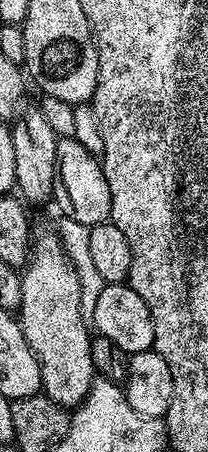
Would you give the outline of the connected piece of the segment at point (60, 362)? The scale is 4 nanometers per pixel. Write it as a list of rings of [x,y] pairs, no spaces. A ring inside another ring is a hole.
[[[46,231],[39,239],[37,236],[33,240],[30,262],[26,264],[21,276],[22,288],[20,289],[20,305],[16,312],[17,321],[22,326],[24,337],[40,365],[41,394],[56,401],[56,405],[67,409],[77,409],[81,407],[88,389],[94,384],[96,378],[90,348],[92,331],[88,326],[88,320],[80,313],[80,277],[70,264],[65,246],[57,234],[53,235],[52,232]]]

